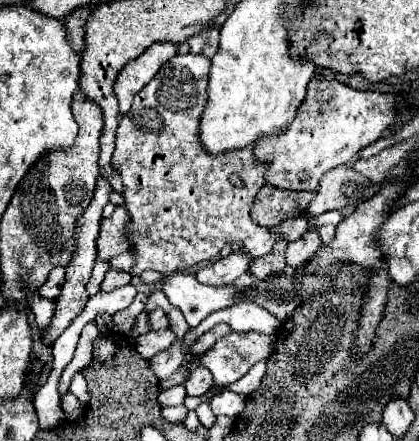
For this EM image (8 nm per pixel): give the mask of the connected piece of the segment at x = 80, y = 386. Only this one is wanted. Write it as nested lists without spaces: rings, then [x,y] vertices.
[[[89,366],[75,373],[69,387],[69,390],[72,392],[72,394],[74,394],[77,397],[77,399],[81,402],[83,407],[86,407],[89,403],[87,382],[84,377],[84,372],[88,370],[88,368]]]

